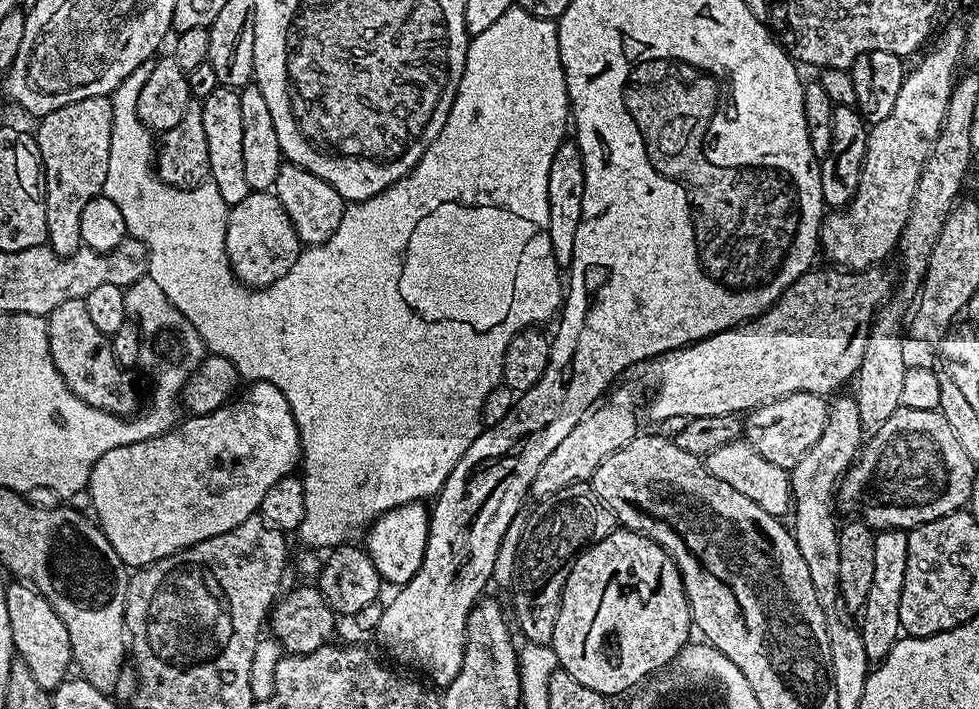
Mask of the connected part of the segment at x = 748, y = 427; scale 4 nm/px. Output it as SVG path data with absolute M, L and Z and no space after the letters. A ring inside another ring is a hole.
M795 392L753 409L744 424L744 439L765 460L790 472L798 459L821 437L827 417L828 404L823 397Z

